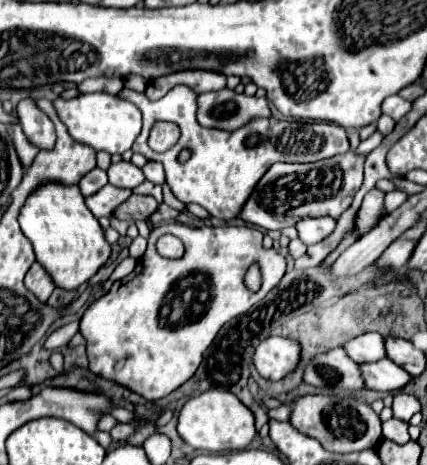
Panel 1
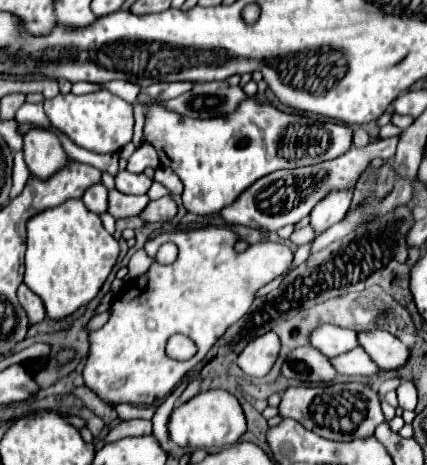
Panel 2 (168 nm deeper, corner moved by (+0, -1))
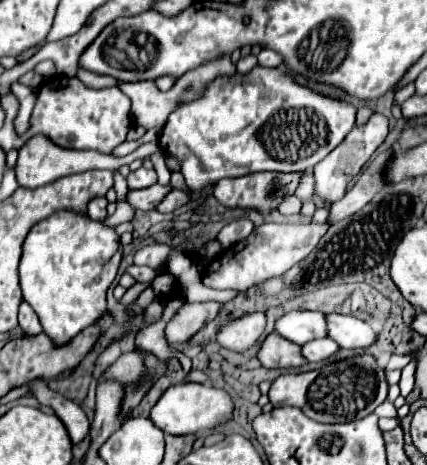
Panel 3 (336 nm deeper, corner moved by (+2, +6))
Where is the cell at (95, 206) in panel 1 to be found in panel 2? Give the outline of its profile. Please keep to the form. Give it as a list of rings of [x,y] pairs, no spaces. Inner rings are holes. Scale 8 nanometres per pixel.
[[[116,189],[108,193],[108,213],[114,219],[122,217],[134,217],[148,205],[148,195],[126,195]]]

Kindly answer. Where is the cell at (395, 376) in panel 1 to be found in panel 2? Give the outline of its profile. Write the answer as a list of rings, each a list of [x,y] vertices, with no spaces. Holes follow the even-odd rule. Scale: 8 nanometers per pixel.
[[[352,349],[352,351],[348,351],[340,357],[334,357],[330,361],[336,367],[336,371],[342,375],[374,377],[382,371],[380,367],[376,367],[376,363],[372,363],[372,359],[368,359],[368,353],[364,349]]]

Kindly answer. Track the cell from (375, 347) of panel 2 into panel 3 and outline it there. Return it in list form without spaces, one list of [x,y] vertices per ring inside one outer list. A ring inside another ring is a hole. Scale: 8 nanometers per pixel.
[[[326,314],[326,334],[340,348],[368,348],[376,340],[376,332],[354,316],[346,314]]]

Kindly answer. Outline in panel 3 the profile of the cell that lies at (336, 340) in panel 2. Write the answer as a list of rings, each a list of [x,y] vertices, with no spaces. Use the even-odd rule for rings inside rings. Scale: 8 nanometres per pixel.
[[[292,310],[276,320],[274,332],[294,344],[306,344],[312,338],[326,336],[326,316],[322,312]]]

